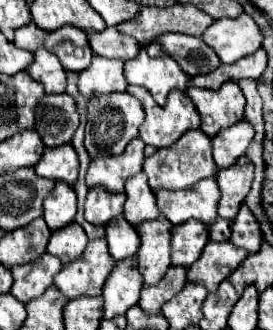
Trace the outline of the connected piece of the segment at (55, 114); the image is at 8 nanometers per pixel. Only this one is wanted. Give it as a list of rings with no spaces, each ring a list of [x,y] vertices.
[[[45,95],[39,101],[35,109],[35,131],[41,135],[45,147],[59,147],[69,143],[77,127],[79,113],[71,95]]]

